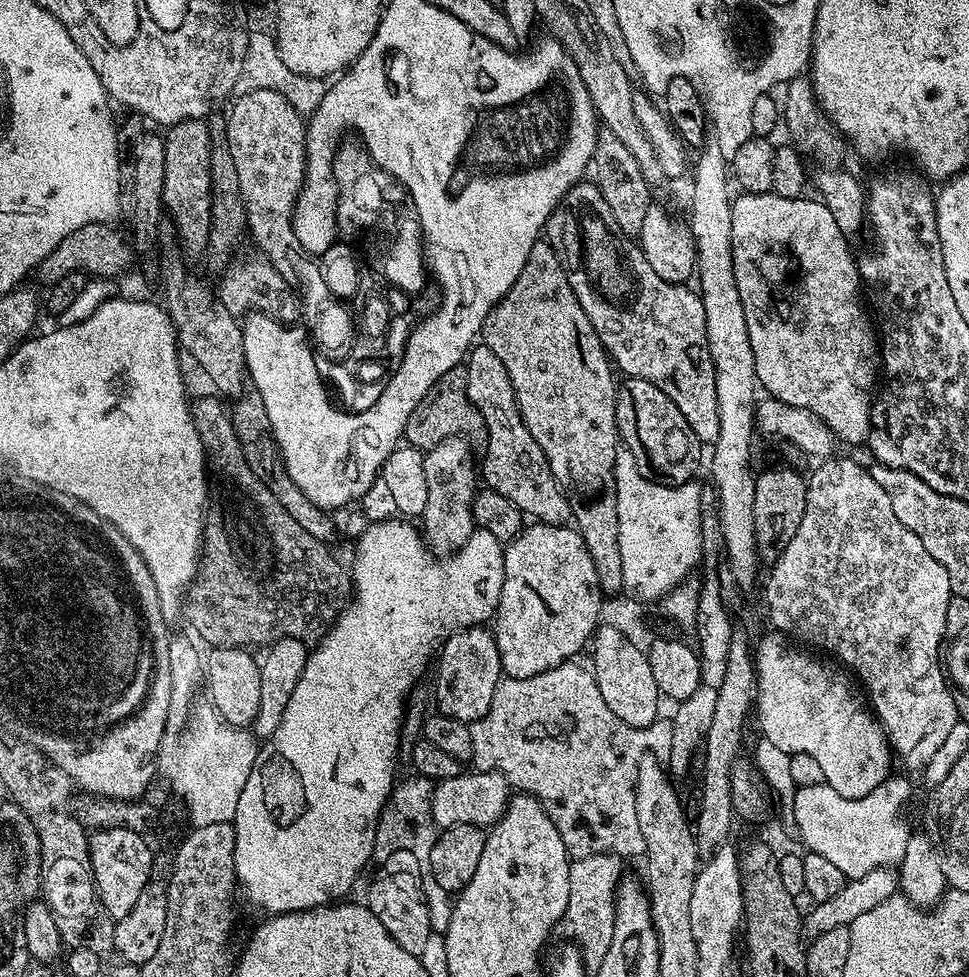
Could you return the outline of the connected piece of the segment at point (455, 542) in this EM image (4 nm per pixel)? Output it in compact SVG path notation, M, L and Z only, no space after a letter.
M463 435L451 436L424 452L427 501L422 515L422 535L437 554L459 552L474 531L472 500L478 491L478 464L472 461L472 448Z

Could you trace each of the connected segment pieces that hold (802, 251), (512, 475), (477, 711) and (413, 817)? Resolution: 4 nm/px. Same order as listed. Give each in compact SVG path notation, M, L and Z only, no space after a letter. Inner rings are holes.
M773 191L771 192L744 192L738 195L731 201L732 203L732 218L733 218L733 236L732 236L732 265L734 266L734 282L738 282L742 287L738 290L738 298L742 302L742 310L746 314L746 330L750 334L750 346L754 350L754 366L756 367L756 379L758 381L759 387L761 389L764 388L769 397L774 400L781 400L782 402L786 402L790 406L798 406L802 410L810 410L810 414L814 414L823 422L823 424L831 430L833 437L837 441L840 440L844 444L861 444L863 445L865 441L867 441L868 435L870 434L870 430L872 429L872 401L874 399L874 389L878 384L878 369L881 367L882 361L878 355L878 336L874 331L873 325L872 328L868 325L868 316L869 313L866 311L864 313L864 308L860 305L860 296L862 300L862 281L860 278L860 272L856 268L857 257L852 256L852 252L848 249L848 244L850 244L849 237L844 236L841 230L838 230L838 225L834 222L833 215L830 214L830 210L827 209L827 206L824 205L823 201L819 198L813 198L813 200L803 200L805 197L800 194L794 194L790 198L782 198L776 195ZM800 272L800 276L804 281L801 282L800 285L792 284L792 279L795 278Z
M480 342L469 351L466 367L468 396L476 405L479 419L482 424L484 420L484 428L488 431L488 449L484 452L484 464L482 460L483 483L485 480L488 483L485 485L491 491L502 494L502 498L510 498L510 502L514 502L514 506L518 506L518 510L533 521L567 525L572 520L570 502L554 478L550 462L546 454L542 454L542 446L534 442L530 430L526 430L522 422L520 407L516 405L516 395L502 358L498 358L494 350Z
M477 626L474 628L461 628L459 632L452 633L443 644L438 648L438 659L434 664L434 672L436 668L436 704L441 713L455 720L460 720L463 724L471 725L473 720L482 718L490 710L490 702L494 702L494 690L500 685L502 679L502 662L500 661L500 655L498 654L498 646L496 645L496 638L493 629L488 626Z
M411 775L406 780L400 780L394 787L390 795L390 811L387 811L380 820L377 821L375 846L372 848L371 865L373 867L382 866L389 862L396 852L408 852L412 854L419 868L420 890L425 898L427 913L430 917L430 926L433 933L442 934L448 928L452 917L452 900L450 894L438 886L437 879L434 878L430 870L430 850L433 849L434 842L438 835L435 824L432 820L432 790L433 781L417 775ZM400 792L412 792L412 800L424 800L424 804L400 804ZM404 828L416 828L416 832L424 832L420 840L412 836L404 836Z

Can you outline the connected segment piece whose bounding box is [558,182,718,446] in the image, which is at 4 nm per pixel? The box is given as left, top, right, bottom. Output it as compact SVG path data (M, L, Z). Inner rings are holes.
M581 182L573 186L564 196L562 207L558 212L558 220L559 216L560 244L558 243L558 251L560 261L563 262L566 270L566 278L582 306L582 310L586 310L586 318L590 318L590 326L594 326L598 338L603 342L611 363L619 371L621 368L625 377L642 378L646 382L658 386L658 390L662 390L662 394L666 394L666 398L670 398L670 402L674 402L674 406L678 406L678 410L682 410L682 418L686 418L693 437L699 443L701 440L705 446L715 444L718 438L718 390L716 389L714 362L712 361L712 355L708 349L708 339L706 338L706 310L702 306L702 298L699 291L692 289L691 292L691 287L688 284L671 284L662 278L658 278L658 274L654 274L654 266L650 266L650 262L646 262L646 254L640 248L639 243L633 237L627 236L614 222L614 214L610 214L610 206L606 206L606 198L602 198L602 194L597 190L595 183Z

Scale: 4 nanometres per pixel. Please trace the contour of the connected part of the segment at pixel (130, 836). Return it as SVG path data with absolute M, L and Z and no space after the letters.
M106 829L93 831L88 838L88 861L92 864L93 878L96 880L97 894L106 910L117 921L126 918L134 910L134 902L142 890L153 879L153 845L148 845L143 835L126 829Z

